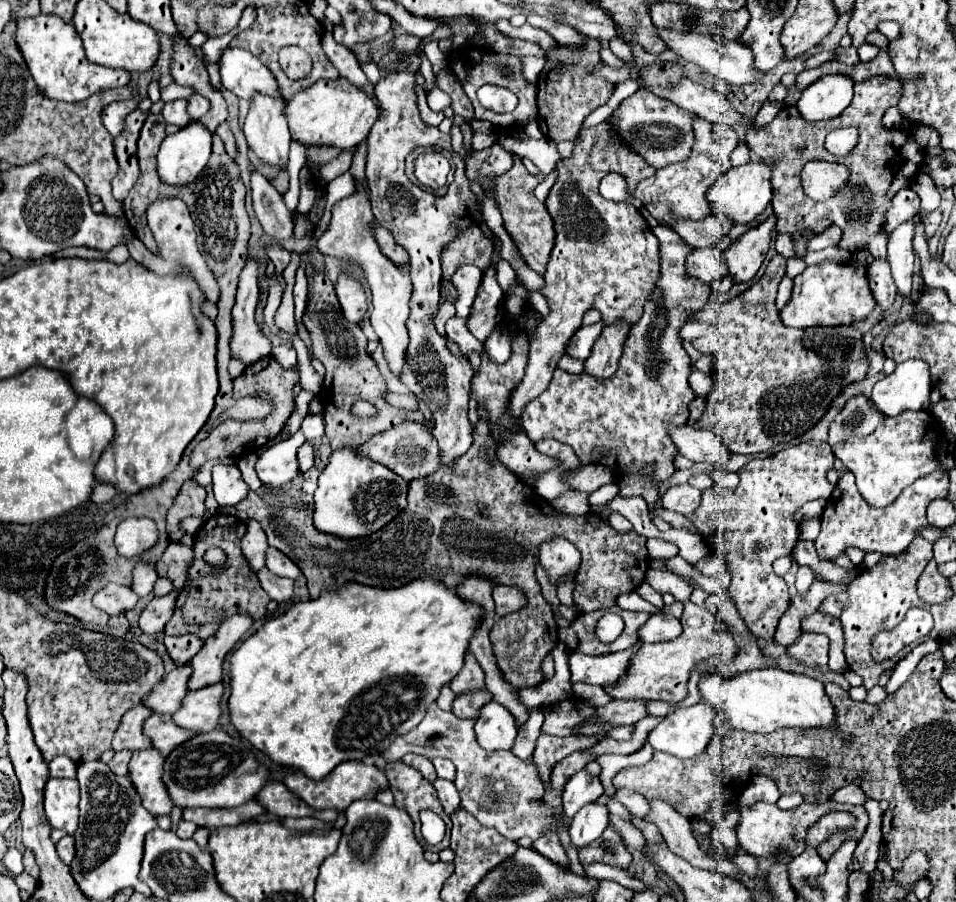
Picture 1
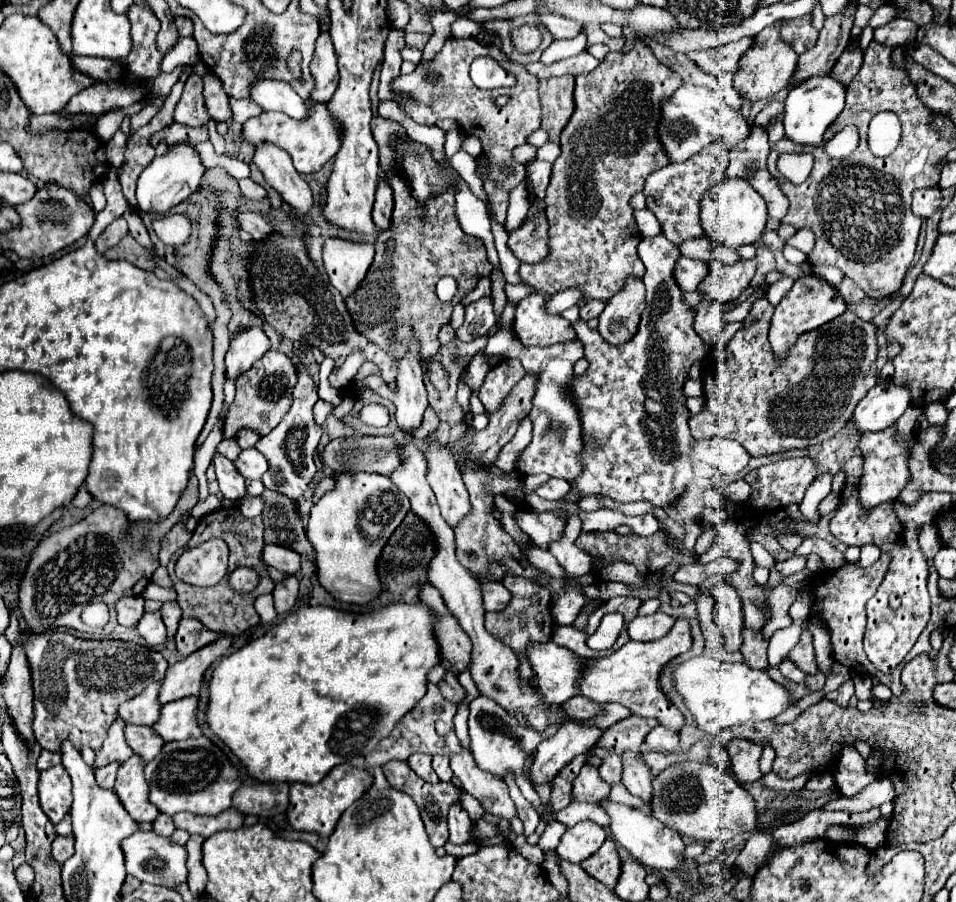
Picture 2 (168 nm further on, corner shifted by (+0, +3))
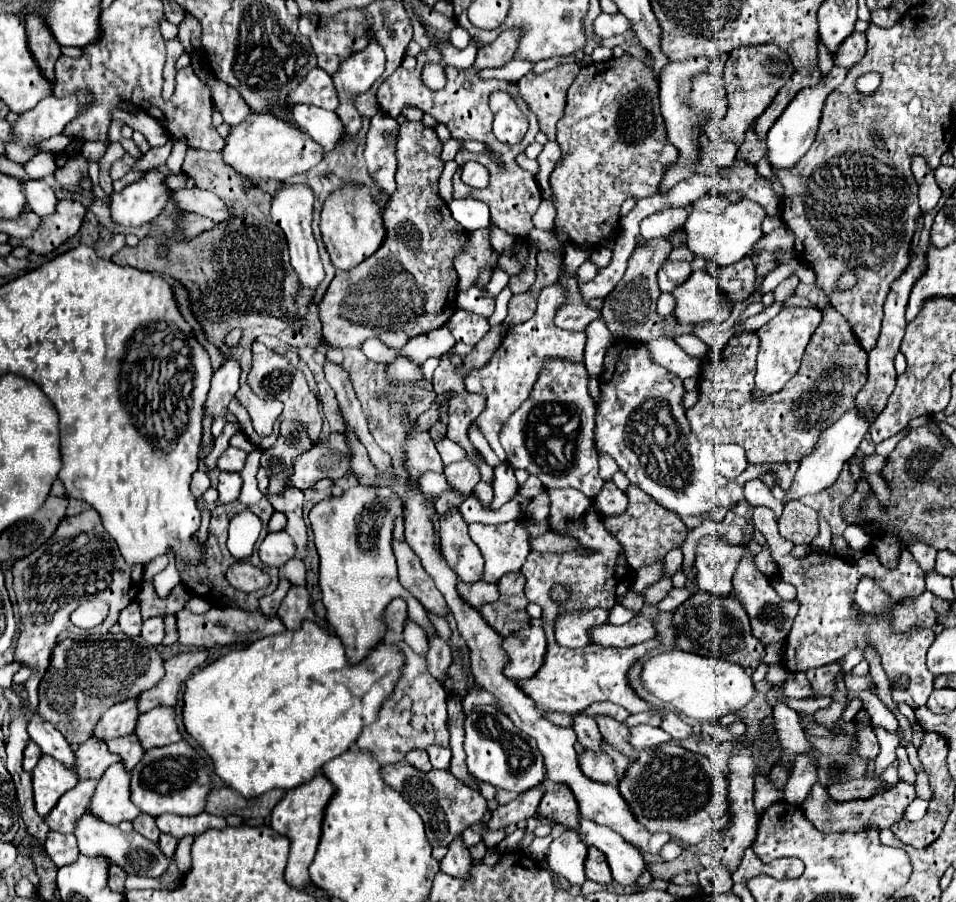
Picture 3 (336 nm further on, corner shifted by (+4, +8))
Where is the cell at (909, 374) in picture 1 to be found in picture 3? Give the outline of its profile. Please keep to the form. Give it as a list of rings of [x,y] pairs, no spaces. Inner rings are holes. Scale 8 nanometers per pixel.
[[[853,408],[853,410],[845,412],[833,426],[829,426],[821,434],[821,438],[819,438],[817,446],[813,448],[813,452],[807,454],[799,462],[799,470],[797,470],[797,474],[793,478],[793,484],[791,484],[791,490],[785,494],[783,502],[793,502],[793,500],[799,500],[799,498],[803,498],[807,494],[817,494],[817,492],[821,492],[825,488],[831,488],[835,484],[835,480],[839,478],[843,464],[855,454],[855,450],[859,448],[859,444],[863,440],[863,434],[869,430],[871,424],[873,424],[871,418],[859,416],[857,408]]]

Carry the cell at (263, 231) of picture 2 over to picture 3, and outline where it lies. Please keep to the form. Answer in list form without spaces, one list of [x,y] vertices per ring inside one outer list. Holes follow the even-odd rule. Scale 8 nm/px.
[[[181,188],[181,190],[171,190],[171,200],[175,202],[177,208],[187,210],[187,212],[195,212],[201,216],[211,218],[213,222],[225,220],[225,204],[213,194],[213,192],[205,192],[201,188]]]

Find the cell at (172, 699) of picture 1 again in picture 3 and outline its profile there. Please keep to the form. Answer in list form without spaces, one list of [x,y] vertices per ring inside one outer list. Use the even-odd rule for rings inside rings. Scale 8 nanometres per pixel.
[[[129,698],[125,702],[119,702],[115,706],[111,706],[101,720],[97,722],[97,726],[93,728],[93,738],[97,740],[111,740],[111,738],[119,738],[119,736],[129,736],[135,730],[137,724],[137,700]]]

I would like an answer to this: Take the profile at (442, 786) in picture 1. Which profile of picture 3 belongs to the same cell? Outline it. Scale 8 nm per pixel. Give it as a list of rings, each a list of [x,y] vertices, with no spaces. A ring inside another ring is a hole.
[[[457,836],[451,844],[449,844],[449,852],[447,856],[441,860],[441,872],[455,876],[455,878],[469,878],[469,870],[473,866],[473,860],[469,856],[467,846],[461,842],[461,836]]]

